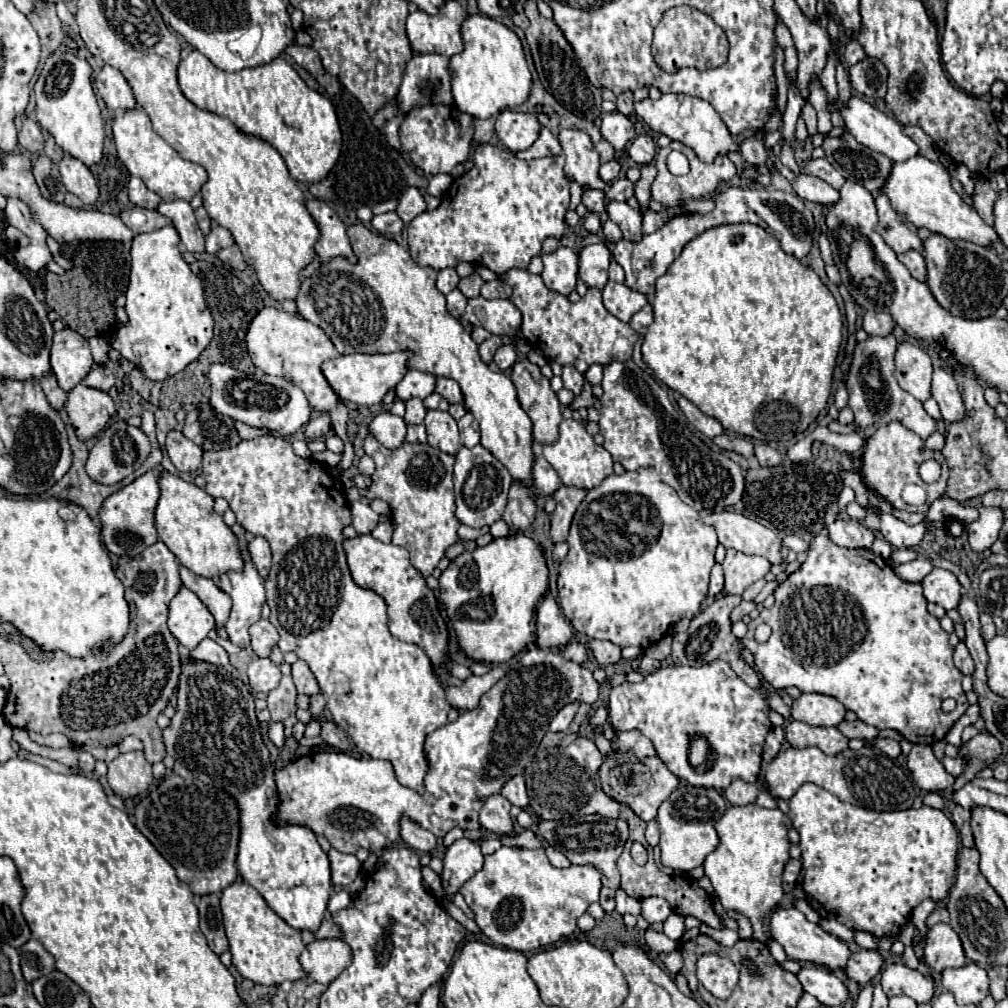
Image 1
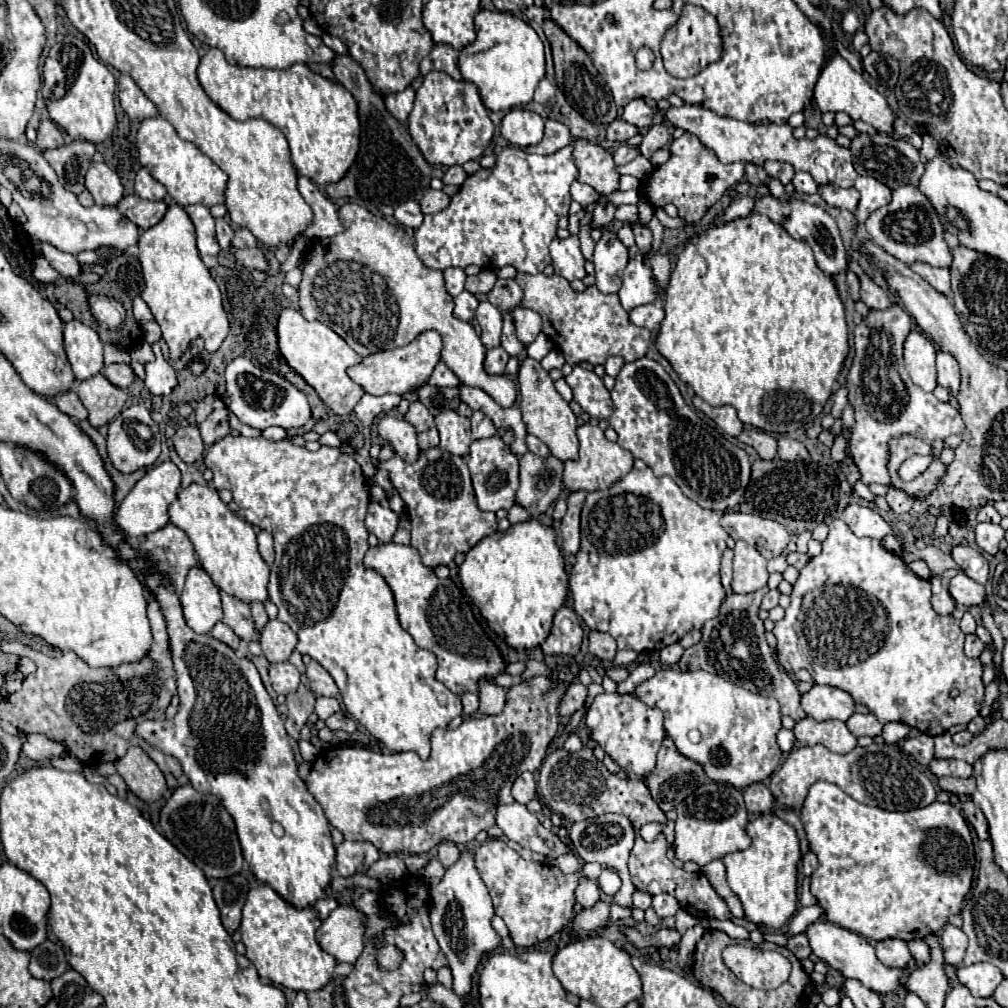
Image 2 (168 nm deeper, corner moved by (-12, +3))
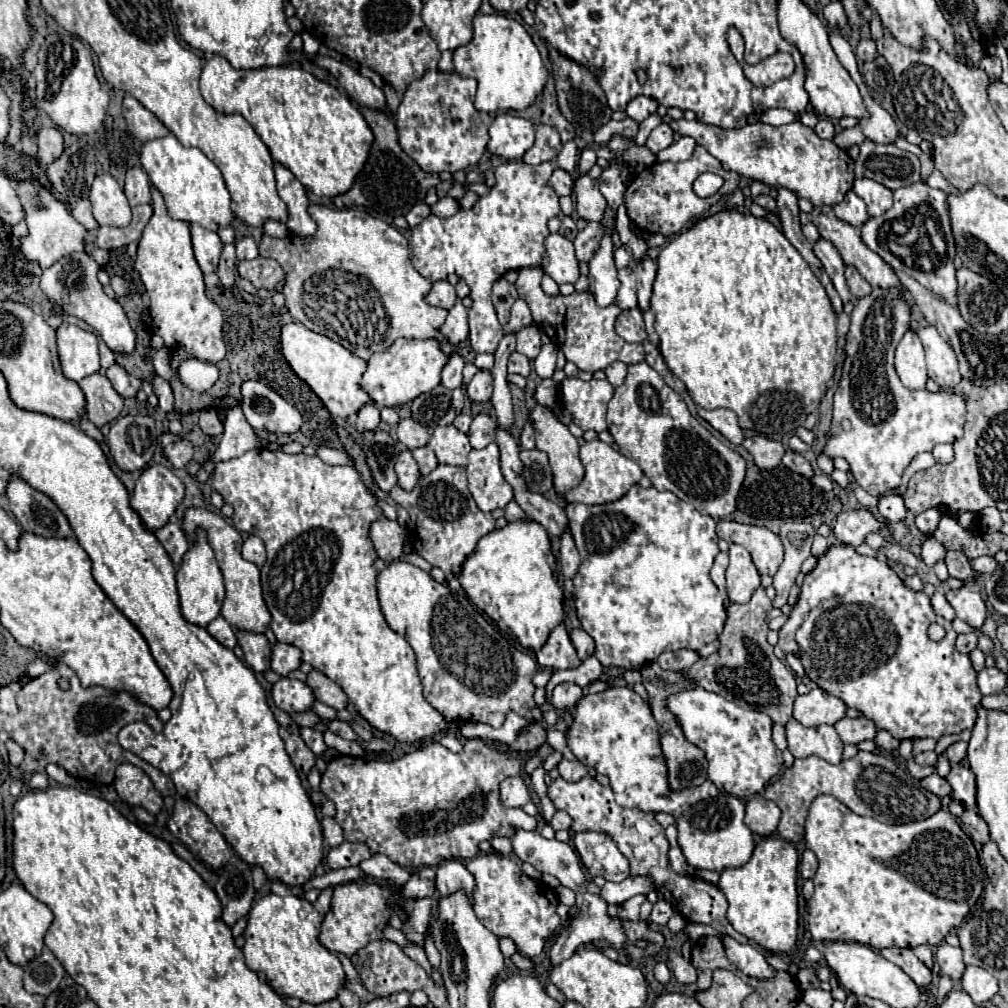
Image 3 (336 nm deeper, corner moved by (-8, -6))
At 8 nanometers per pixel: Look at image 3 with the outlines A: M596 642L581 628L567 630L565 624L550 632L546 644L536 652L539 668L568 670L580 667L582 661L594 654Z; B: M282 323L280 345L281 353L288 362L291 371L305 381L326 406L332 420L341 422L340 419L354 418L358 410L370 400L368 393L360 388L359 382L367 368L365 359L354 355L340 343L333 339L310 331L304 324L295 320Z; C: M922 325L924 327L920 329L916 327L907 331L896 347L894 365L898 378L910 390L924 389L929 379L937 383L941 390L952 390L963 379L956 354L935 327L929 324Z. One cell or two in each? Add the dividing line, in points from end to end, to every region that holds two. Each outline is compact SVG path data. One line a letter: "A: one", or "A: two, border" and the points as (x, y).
A: two, border (569, 630), (568, 634), (571, 644), (576, 654), (582, 660)
B: one
C: two, border (915, 329), (914, 331), (923, 347), (926, 374), (929, 378)

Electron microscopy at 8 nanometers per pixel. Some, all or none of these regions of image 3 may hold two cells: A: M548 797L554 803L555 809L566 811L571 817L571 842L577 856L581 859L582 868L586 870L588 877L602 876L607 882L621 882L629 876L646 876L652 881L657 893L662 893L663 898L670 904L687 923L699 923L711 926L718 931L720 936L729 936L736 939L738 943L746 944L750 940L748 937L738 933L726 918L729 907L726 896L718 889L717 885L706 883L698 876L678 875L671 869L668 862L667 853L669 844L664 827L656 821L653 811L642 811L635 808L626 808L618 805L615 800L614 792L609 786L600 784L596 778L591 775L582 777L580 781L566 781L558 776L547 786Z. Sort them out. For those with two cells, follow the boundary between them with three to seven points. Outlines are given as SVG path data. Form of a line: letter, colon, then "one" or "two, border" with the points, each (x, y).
A: two, border (572, 834), (584, 830), (600, 830), (609, 834), (627, 860), (630, 875)

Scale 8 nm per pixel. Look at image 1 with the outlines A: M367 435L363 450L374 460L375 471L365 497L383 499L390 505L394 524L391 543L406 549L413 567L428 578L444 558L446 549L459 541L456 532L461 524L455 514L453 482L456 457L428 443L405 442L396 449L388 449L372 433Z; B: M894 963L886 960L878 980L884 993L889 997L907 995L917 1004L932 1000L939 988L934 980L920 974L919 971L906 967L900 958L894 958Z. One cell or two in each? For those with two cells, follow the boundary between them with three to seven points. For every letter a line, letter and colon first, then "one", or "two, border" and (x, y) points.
A: one
B: one

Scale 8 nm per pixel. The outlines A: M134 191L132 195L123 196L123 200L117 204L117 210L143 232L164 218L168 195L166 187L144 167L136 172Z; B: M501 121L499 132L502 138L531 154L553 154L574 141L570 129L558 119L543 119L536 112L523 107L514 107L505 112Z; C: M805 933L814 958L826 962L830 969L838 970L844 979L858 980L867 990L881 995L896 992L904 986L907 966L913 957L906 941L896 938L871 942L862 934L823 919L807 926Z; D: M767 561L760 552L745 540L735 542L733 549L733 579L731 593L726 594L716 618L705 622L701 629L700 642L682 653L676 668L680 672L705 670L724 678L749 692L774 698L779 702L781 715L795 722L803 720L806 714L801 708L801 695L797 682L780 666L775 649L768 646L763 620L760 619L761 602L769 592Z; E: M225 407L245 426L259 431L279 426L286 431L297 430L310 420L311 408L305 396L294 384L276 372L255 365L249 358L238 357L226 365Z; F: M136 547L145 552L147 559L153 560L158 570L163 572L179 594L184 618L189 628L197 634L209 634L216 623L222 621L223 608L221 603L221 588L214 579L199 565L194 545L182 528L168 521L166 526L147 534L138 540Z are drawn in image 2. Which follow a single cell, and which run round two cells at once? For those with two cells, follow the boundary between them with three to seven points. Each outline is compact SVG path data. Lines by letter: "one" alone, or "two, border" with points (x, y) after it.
A: two, border (134, 193), (145, 199), (166, 200)
B: two, border (545, 119), (541, 139), (525, 149)
C: two, border (874, 942), (875, 955), (883, 963), (906, 968)
D: two, border (766, 586), (764, 585), (744, 594), (732, 592)
E: one
F: two, border (198, 565), (195, 565), (185, 575), (179, 595)

